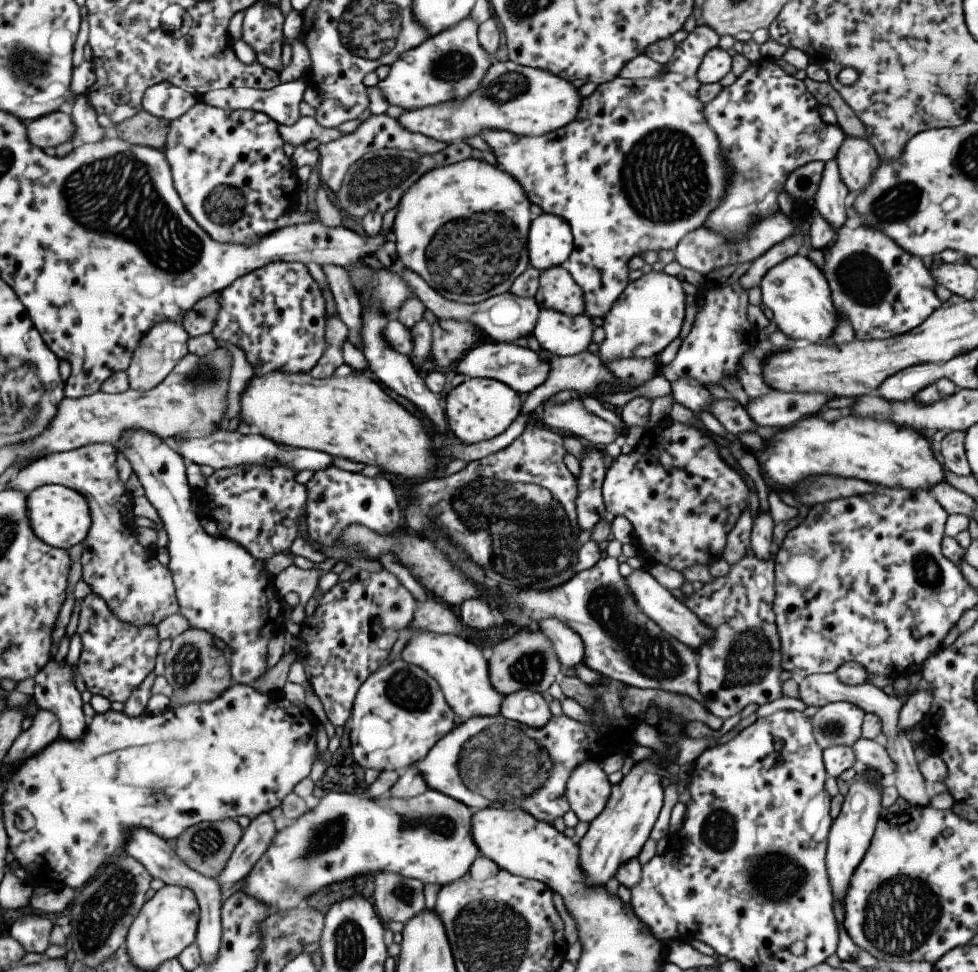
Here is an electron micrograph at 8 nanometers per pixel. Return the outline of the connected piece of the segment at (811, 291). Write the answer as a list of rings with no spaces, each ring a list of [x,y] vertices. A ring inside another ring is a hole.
[[[803,252],[775,264],[761,278],[759,287],[764,306],[773,312],[774,326],[799,344],[825,341],[840,322],[826,277]]]

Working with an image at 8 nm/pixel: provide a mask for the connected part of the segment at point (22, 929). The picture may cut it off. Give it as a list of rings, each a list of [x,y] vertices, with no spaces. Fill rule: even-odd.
[[[22,915],[9,927],[9,934],[17,940],[25,952],[44,954],[50,946],[52,922],[44,915]]]

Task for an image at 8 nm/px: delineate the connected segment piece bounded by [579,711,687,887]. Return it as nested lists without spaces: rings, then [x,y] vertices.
[[[659,711],[659,716],[660,716],[660,721],[659,721],[660,723],[659,724],[656,724],[655,728],[658,730],[658,733],[659,733],[660,738],[662,739],[662,742],[664,742],[664,744],[666,745],[666,748],[667,748],[667,759],[663,759],[663,757],[657,751],[654,751],[653,750],[652,756],[650,758],[646,758],[646,759],[643,759],[641,761],[635,762],[635,764],[631,768],[630,772],[628,772],[628,774],[626,774],[626,775],[623,775],[622,780],[620,780],[620,782],[618,782],[618,784],[613,784],[611,786],[611,793],[610,793],[610,796],[608,797],[608,800],[607,800],[606,806],[604,807],[604,810],[602,810],[602,812],[594,820],[592,820],[592,822],[589,822],[589,826],[588,826],[587,832],[582,837],[582,839],[580,839],[580,841],[579,841],[580,866],[582,867],[583,875],[586,875],[587,885],[590,885],[591,887],[604,887],[605,884],[606,884],[606,882],[608,882],[609,878],[615,876],[615,874],[617,873],[618,867],[621,867],[621,864],[622,863],[625,863],[627,860],[633,859],[634,857],[638,857],[638,854],[640,854],[640,851],[642,850],[642,846],[644,846],[644,844],[646,844],[646,840],[648,840],[648,838],[650,838],[650,832],[652,832],[652,827],[654,826],[654,822],[656,822],[656,820],[658,820],[658,814],[660,814],[660,809],[662,808],[663,798],[664,798],[664,789],[662,788],[662,783],[661,783],[661,780],[662,780],[662,777],[663,776],[660,775],[658,772],[660,772],[660,770],[662,770],[662,769],[665,769],[666,770],[668,768],[668,766],[670,766],[670,764],[674,763],[674,759],[676,758],[676,754],[678,754],[678,747],[676,747],[676,744],[674,742],[672,742],[672,740],[670,740],[670,738],[668,737],[668,734],[665,733],[664,730],[660,730],[659,727],[660,727],[661,721],[665,719],[665,720],[668,720],[668,721],[671,721],[671,722],[674,722],[674,723],[679,724],[680,725],[681,734],[684,735],[685,725],[687,723],[687,722],[684,723],[684,722],[678,721],[678,720],[683,720],[681,718],[677,718],[677,721],[675,721],[674,719],[672,719],[670,717],[665,718],[665,717],[662,716],[662,714],[660,713],[660,711]]]

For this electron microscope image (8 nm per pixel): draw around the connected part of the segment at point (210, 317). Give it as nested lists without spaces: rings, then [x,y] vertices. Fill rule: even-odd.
[[[215,292],[214,294],[199,300],[185,314],[185,318],[181,323],[189,336],[197,337],[211,332],[220,308],[220,295],[221,293]]]

